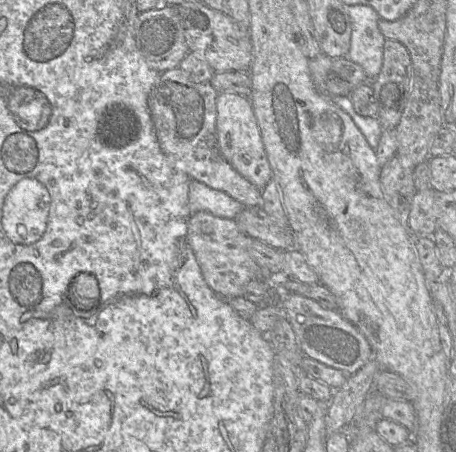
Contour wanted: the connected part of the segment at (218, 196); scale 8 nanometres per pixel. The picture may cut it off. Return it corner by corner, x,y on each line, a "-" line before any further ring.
190,180
188,207
191,215
199,211
207,211
214,216
234,219
246,206
225,192
199,181

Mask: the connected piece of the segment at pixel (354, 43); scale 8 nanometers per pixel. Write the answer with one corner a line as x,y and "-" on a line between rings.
346,5
346,9
351,23
351,38
345,58
360,65
371,82
378,76
383,62
386,38
378,28
380,17
367,5

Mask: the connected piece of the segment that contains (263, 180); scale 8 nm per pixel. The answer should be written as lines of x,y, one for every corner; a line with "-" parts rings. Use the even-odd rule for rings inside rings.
219,93
216,98
216,133
225,160
250,183
263,189
272,179
272,170
249,98
236,93

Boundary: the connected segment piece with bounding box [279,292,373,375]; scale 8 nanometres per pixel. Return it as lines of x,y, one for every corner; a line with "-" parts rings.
293,292
285,294
279,305
286,311
287,319
304,355
337,368
347,375
357,372
373,357
366,337
338,310
324,308
316,301

